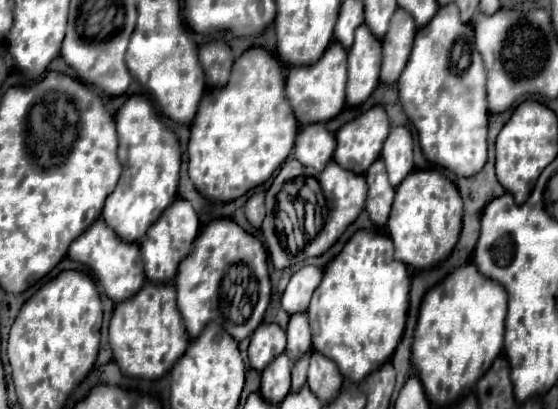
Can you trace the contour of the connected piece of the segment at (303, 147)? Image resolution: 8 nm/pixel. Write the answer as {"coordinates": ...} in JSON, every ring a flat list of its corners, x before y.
{"coordinates":[[324,123,304,125,298,131,292,157,306,167,322,171,334,153,334,135,324,127]]}

